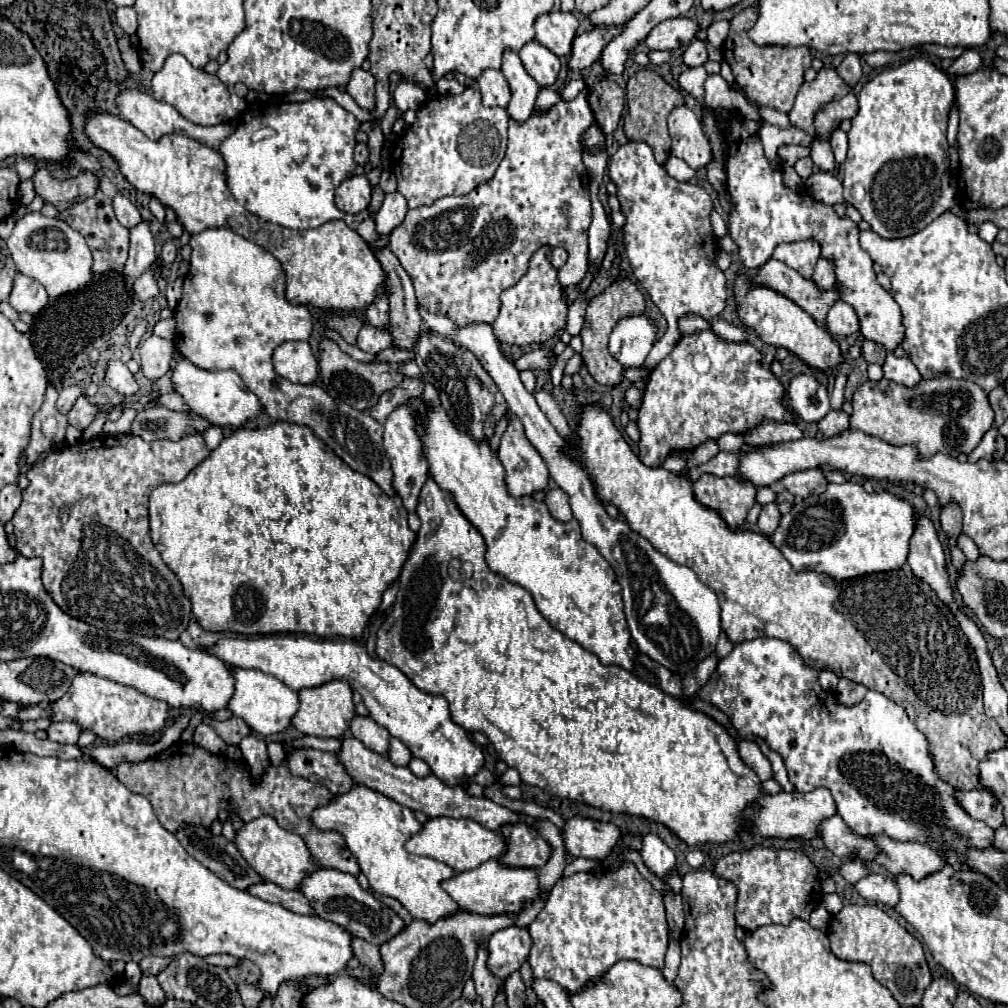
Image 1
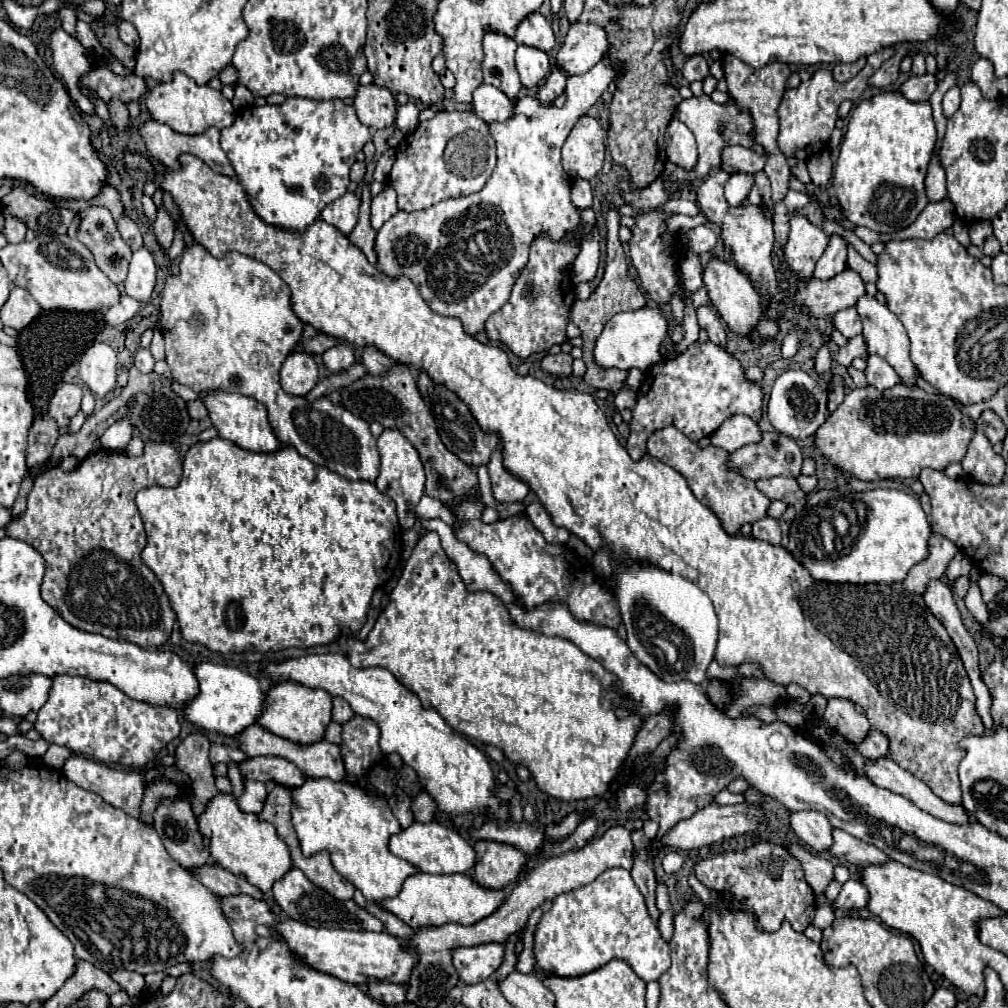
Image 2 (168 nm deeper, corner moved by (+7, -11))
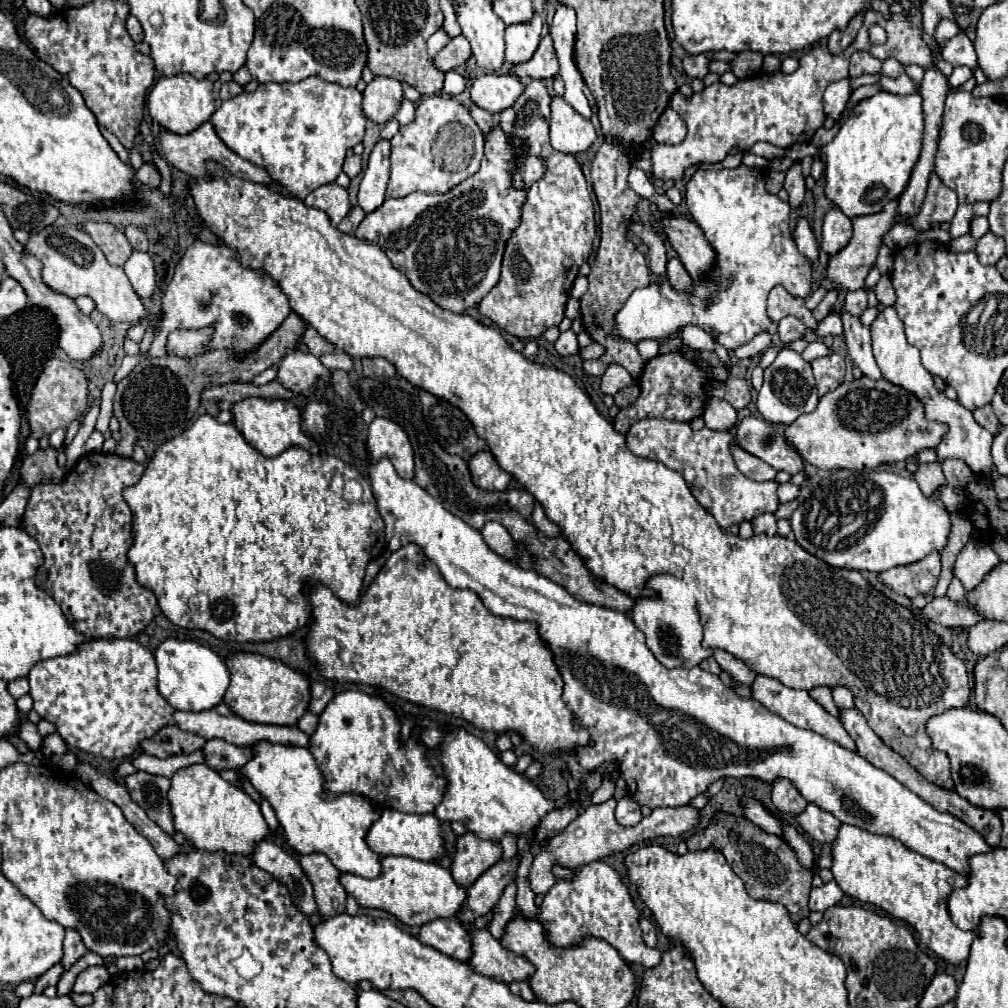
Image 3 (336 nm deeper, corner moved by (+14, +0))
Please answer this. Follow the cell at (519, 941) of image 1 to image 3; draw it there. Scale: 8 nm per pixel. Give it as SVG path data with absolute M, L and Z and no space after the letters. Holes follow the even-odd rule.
M452 917L430 921L430 923L422 925L418 939L422 943L446 953L448 957L454 957L456 961L468 963L474 953L470 933L464 929L462 923L458 923Z

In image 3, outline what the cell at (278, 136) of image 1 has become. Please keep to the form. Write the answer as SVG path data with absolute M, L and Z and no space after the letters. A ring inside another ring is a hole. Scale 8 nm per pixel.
M308 77L300 83L264 83L254 93L242 93L222 103L222 107L210 117L218 137L242 159L268 171L272 183L288 197L304 199L316 187L336 181L342 171L346 149L358 145L364 139L366 117L360 111L362 95L350 87L344 89L336 83L322 81L320 77Z

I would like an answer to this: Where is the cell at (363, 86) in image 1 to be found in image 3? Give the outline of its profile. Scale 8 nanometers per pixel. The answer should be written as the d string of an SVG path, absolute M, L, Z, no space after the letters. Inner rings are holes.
M374 77L362 93L362 115L374 123L388 123L402 101L402 83L390 77Z

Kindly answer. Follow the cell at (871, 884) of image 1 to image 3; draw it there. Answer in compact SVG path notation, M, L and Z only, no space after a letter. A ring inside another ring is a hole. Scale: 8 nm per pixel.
M836 881L824 883L822 887L812 889L812 893L810 893L810 909L824 913L828 907L836 905L842 899L842 895L844 895L844 891L838 887Z

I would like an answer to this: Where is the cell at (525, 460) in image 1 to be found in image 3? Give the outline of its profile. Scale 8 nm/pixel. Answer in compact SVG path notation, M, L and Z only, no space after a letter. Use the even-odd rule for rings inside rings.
M482 449L470 459L470 473L474 485L486 491L504 491L512 479L512 475L496 463L490 449Z

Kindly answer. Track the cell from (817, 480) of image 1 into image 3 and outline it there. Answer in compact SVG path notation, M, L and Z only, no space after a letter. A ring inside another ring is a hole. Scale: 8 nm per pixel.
M732 443L732 455L734 455L734 461L738 465L738 469L748 477L748 479L754 479L754 481L776 481L776 469L766 465L762 459L746 453L744 449L738 449L736 443Z

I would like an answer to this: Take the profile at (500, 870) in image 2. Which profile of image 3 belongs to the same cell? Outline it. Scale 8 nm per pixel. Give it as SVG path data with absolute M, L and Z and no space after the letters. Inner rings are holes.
M472 831L464 833L456 841L456 853L450 865L454 881L462 887L470 887L484 871L502 859L502 845L498 841L480 839Z

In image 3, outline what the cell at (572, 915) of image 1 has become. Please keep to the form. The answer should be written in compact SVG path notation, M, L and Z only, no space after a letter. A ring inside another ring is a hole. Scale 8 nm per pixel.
M594 861L580 867L570 881L558 881L544 895L538 921L544 927L546 941L554 947L566 949L580 945L586 937L596 937L608 941L626 963L638 963L644 967L658 965L662 955L658 947L644 943L636 903L620 873L604 861Z

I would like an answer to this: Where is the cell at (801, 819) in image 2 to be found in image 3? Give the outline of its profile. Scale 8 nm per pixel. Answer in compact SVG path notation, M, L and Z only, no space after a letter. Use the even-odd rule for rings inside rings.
M776 781L772 785L772 803L780 813L790 817L798 817L808 805L808 801L794 789L794 785L790 785L790 781Z

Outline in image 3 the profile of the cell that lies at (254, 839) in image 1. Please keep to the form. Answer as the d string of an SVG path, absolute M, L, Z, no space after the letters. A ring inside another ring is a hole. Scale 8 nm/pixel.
M190 765L186 769L180 769L170 781L172 785L168 797L174 813L174 827L176 831L184 833L196 849L204 849L210 853L226 851L252 857L256 845L272 837L260 805L242 789L224 781L208 765Z

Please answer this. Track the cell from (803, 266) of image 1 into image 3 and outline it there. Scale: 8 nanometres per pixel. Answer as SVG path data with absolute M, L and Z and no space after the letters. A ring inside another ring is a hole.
M800 163L792 165L788 171L786 171L786 181L784 181L784 189L788 191L790 199L790 207L792 209L798 209L804 201L804 193L806 193L806 185L804 185L804 177L802 177L802 169L800 169Z

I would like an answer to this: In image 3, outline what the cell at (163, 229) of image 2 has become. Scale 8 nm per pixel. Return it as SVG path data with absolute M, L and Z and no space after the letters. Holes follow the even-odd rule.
M144 163L142 169L136 171L136 179L146 187L160 187L160 173L156 171L154 165Z

